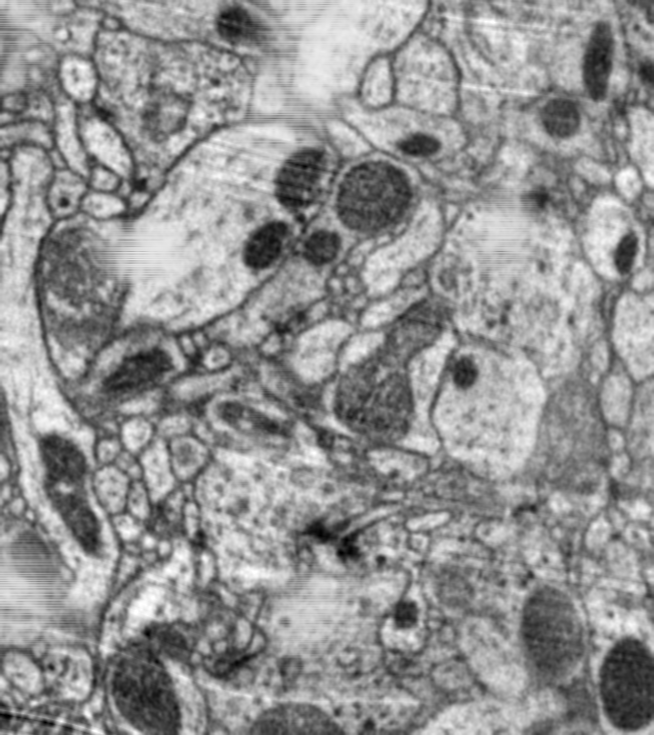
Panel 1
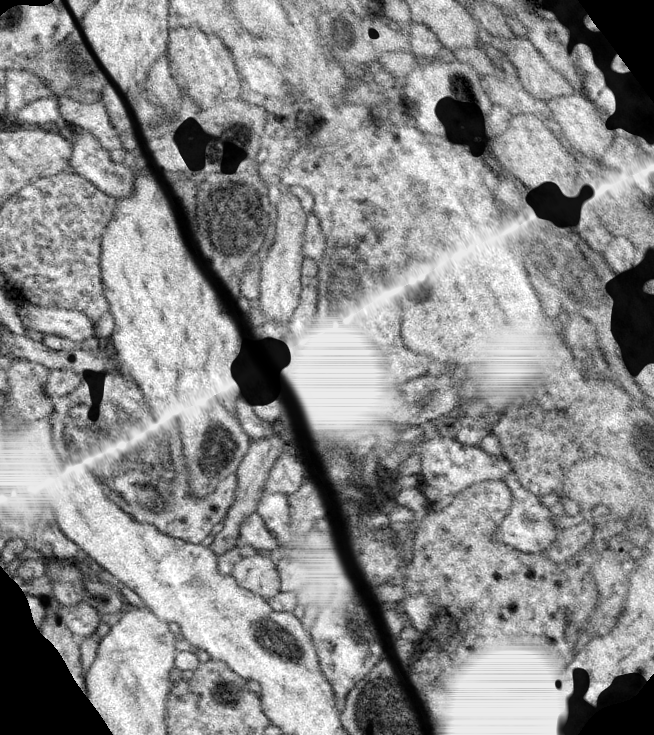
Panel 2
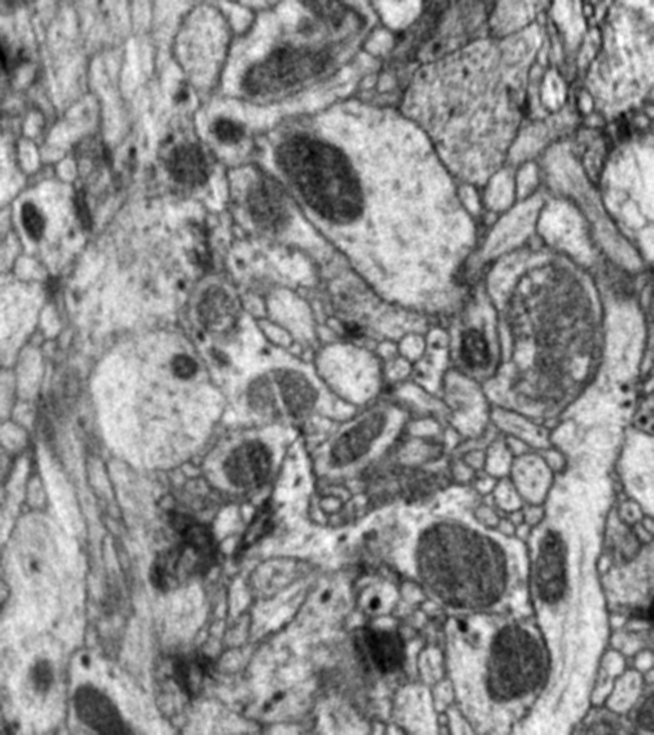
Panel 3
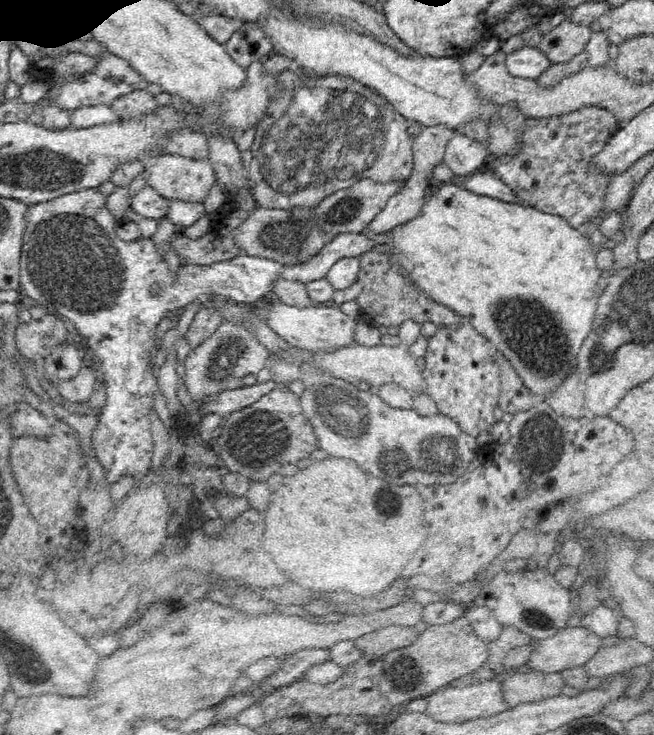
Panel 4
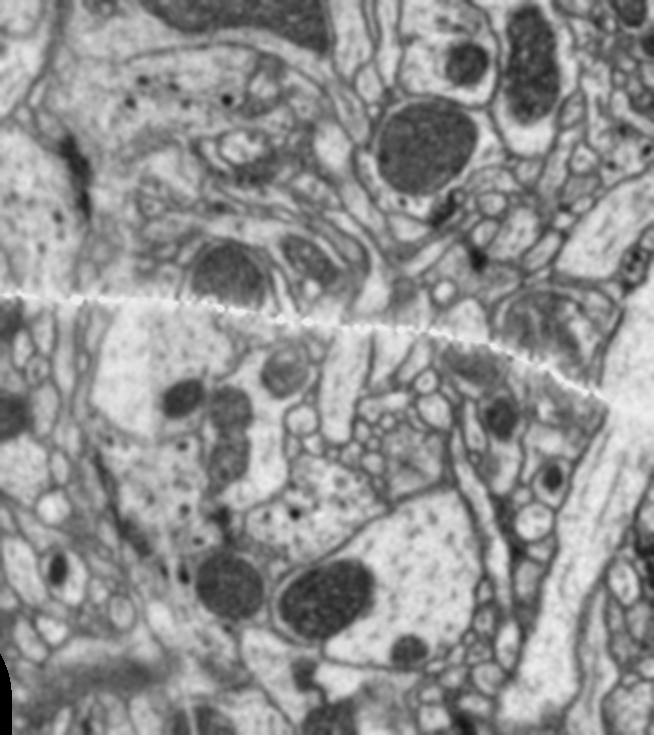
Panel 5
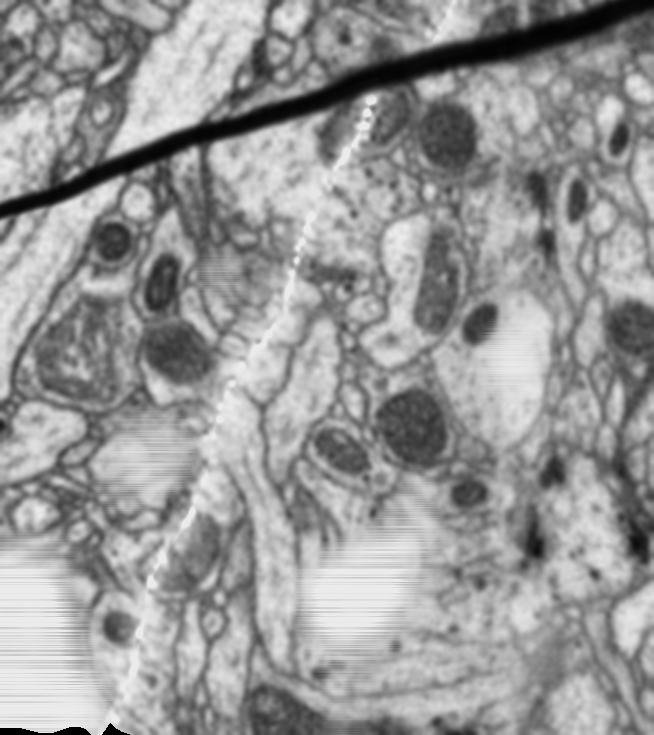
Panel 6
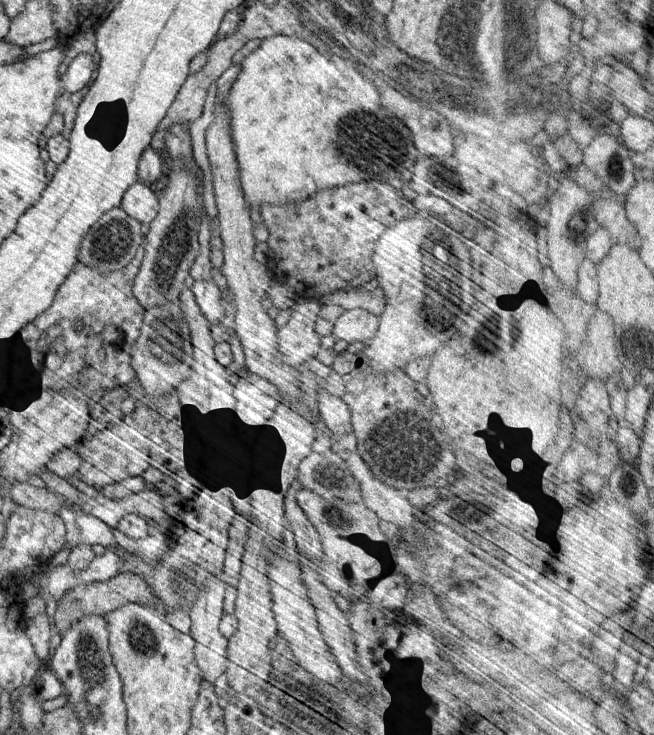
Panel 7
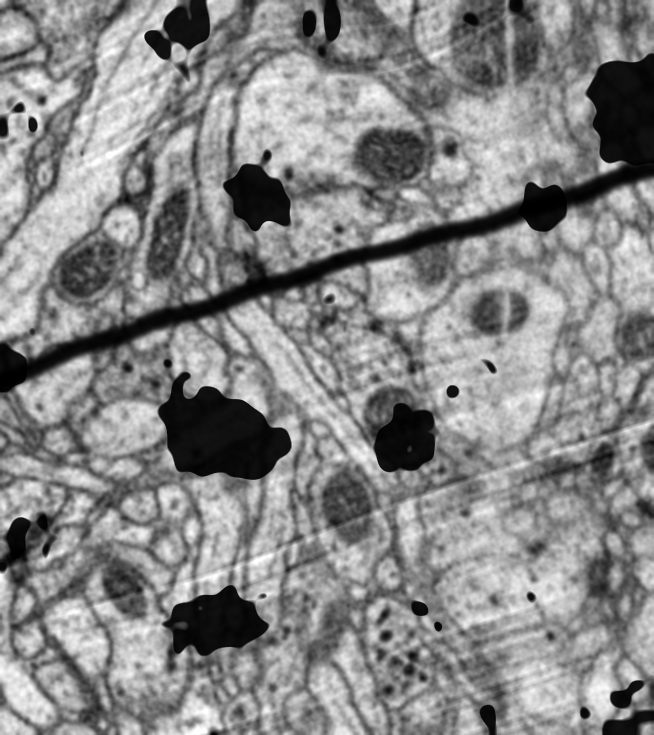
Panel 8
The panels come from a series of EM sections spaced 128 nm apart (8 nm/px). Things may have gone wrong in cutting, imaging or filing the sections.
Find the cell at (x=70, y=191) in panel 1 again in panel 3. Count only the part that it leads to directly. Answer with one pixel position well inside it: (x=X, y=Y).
(x=557, y=166)

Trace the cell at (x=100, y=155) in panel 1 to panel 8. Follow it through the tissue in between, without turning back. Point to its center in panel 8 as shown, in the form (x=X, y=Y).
(x=122, y=223)

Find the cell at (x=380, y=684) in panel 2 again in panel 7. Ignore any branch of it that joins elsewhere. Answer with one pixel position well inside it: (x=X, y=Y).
(x=161, y=685)

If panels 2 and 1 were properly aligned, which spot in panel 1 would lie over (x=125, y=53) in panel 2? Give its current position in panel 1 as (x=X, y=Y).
(x=371, y=10)

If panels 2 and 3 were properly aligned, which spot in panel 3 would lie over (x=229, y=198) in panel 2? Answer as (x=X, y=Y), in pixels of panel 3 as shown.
(x=262, y=191)

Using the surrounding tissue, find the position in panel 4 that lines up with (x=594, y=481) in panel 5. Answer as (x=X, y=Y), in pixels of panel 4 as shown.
(x=421, y=101)

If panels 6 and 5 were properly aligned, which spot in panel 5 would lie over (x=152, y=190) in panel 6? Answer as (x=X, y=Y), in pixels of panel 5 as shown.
(x=524, y=532)

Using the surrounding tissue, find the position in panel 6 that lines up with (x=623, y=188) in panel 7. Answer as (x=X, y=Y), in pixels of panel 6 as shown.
(x=629, y=148)

